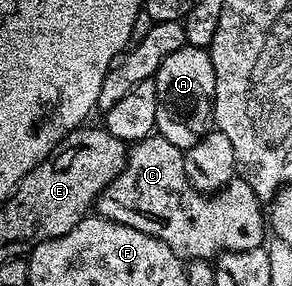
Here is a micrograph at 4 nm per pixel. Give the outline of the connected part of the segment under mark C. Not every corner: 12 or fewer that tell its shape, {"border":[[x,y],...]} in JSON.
{"border":[[154,134],[101,191],[104,220],[188,262],[258,251],[267,212],[240,178],[212,194]]}

